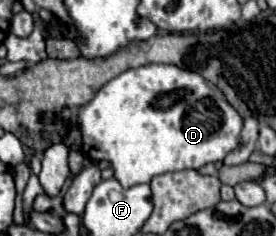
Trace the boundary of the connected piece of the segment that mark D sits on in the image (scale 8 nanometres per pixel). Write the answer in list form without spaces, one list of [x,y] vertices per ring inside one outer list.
[[[144,65],[128,69],[106,83],[88,105],[78,109],[84,155],[92,159],[108,159],[114,169],[114,179],[122,187],[150,183],[152,177],[168,171],[198,169],[206,163],[222,161],[230,151],[240,147],[242,123],[244,119],[240,113],[224,99],[224,93],[214,83],[208,83],[208,79],[196,71],[180,69],[176,65]]]

